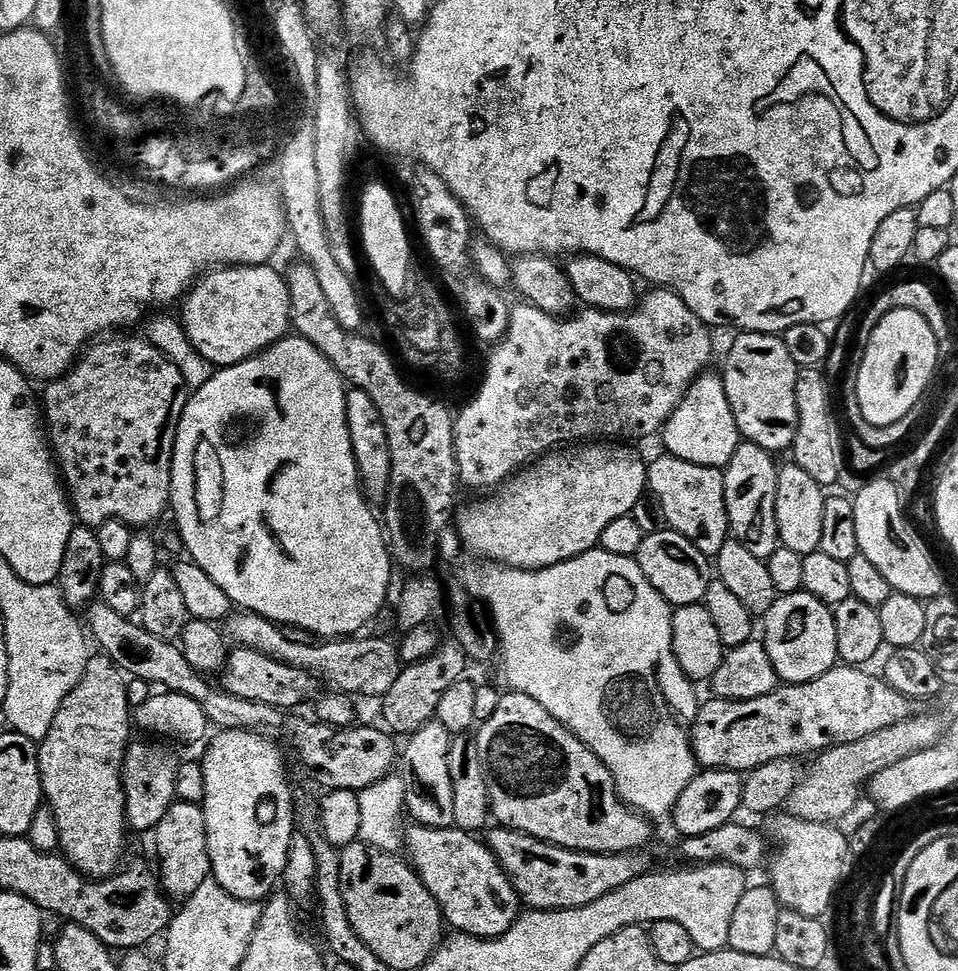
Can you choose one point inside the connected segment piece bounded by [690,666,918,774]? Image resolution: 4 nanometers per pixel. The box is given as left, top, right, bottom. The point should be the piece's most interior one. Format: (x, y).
(846, 704)

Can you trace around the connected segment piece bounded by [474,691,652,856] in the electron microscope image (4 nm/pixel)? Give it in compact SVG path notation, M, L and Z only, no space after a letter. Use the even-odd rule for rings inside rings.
M509 691L501 695L498 702L498 710L494 710L494 718L483 721L479 725L478 731L474 736L476 749L478 750L478 762L482 766L482 778L486 778L486 790L488 791L488 802L490 812L493 817L496 816L501 825L506 828L513 828L515 832L524 832L527 836L533 836L535 840L544 840L547 844L556 844L559 848L568 848L572 852L588 852L598 856L610 856L612 854L622 854L623 852L638 851L647 849L652 843L652 828L647 819L641 816L639 812L628 807L620 799L616 792L616 784L612 780L610 770L591 750L569 728L563 728L559 722L548 711L546 706L538 706L534 698L530 698L521 692Z

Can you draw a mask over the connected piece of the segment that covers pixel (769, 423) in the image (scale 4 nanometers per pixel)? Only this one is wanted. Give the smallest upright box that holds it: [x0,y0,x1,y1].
[722,332,798,454]

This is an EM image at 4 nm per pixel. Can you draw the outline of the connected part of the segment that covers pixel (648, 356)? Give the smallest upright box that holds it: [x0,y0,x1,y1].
[454,288,713,490]

